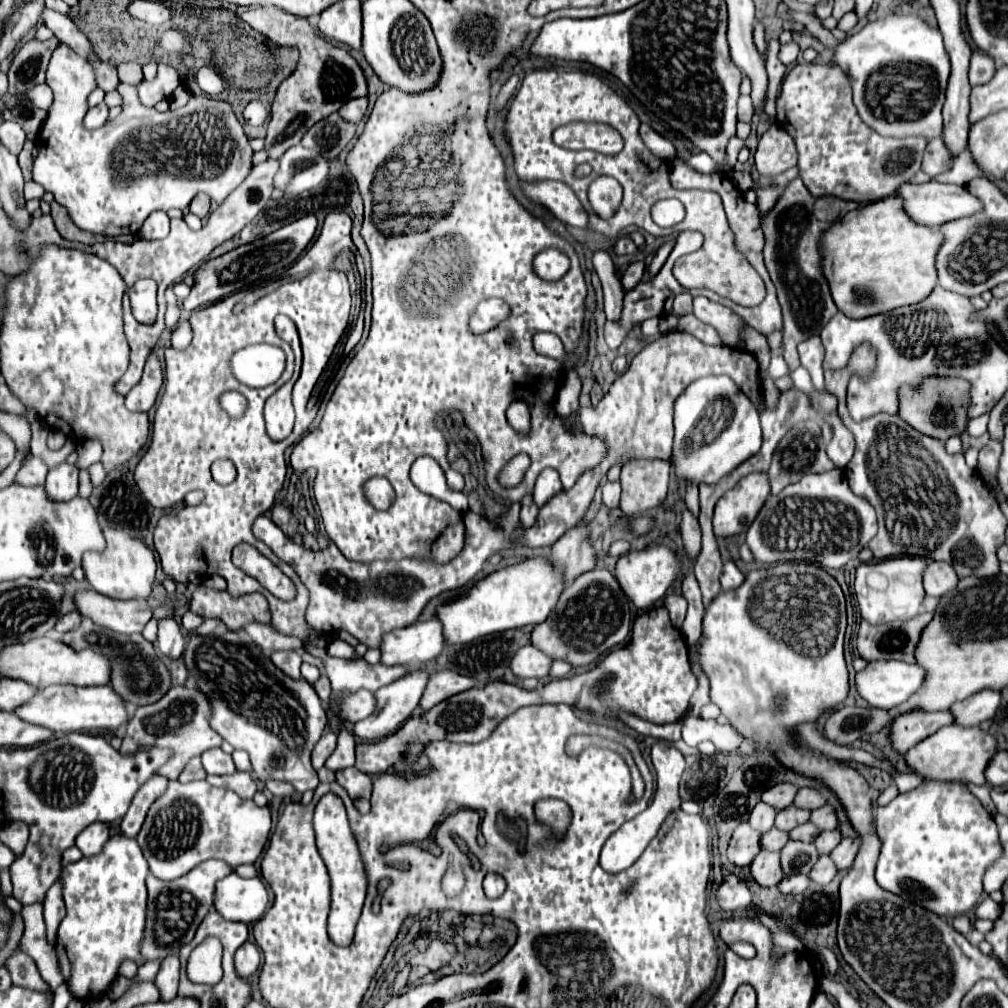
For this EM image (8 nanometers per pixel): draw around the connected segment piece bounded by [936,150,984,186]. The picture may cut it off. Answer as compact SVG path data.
M964 150L956 160L954 160L954 166L944 174L944 176L938 176L936 180L938 182L950 182L950 184L958 184L958 186L966 186L972 178L976 176L984 176L984 172L974 164L972 156L968 150Z

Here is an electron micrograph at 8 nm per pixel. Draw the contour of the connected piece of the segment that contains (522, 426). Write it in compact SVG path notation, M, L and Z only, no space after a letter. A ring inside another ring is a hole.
M512 402L510 408L506 410L506 416L508 416L508 422L514 430L518 430L520 433L527 433L530 430L530 410L524 402Z

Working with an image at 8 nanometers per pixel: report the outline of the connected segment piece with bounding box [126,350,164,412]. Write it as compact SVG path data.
M152 350L146 360L146 366L144 366L142 380L138 382L138 386L134 386L126 394L126 408L132 412L148 412L156 402L156 396L162 388L162 380L164 380L162 364L160 364L156 352Z

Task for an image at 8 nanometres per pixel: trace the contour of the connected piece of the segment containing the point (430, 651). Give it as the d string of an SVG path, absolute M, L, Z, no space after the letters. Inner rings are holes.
M438 620L416 622L384 634L380 646L380 664L418 668L424 662L434 660L444 646L442 624Z

